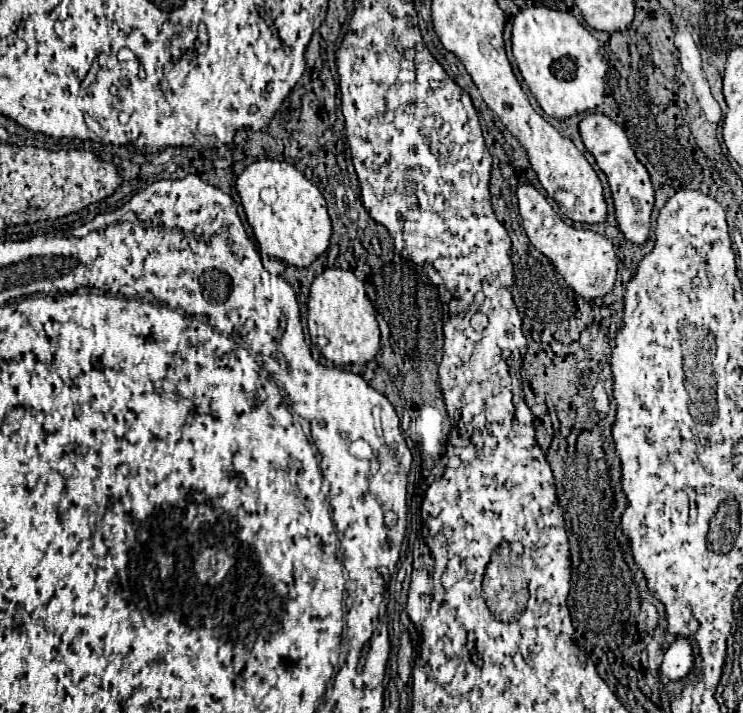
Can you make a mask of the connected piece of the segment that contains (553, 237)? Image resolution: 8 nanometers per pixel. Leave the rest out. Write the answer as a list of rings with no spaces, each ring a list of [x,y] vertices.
[[[518,186],[518,206],[522,216],[522,226],[532,242],[532,246],[542,252],[554,268],[562,274],[564,282],[584,300],[594,300],[606,296],[614,288],[618,260],[614,254],[612,240],[592,232],[568,226],[548,204],[548,200],[534,186]]]

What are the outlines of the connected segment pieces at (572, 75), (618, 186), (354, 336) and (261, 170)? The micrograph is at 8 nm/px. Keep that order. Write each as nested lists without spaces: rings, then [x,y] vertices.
[[[546,6],[524,8],[514,18],[512,54],[532,96],[552,118],[570,118],[604,102],[608,60],[598,40],[570,14]]]
[[[588,114],[580,122],[580,136],[584,140],[586,150],[596,158],[598,168],[608,178],[620,230],[624,232],[624,236],[632,244],[638,244],[638,246],[644,244],[650,236],[650,216],[652,216],[652,208],[654,208],[654,188],[650,184],[648,170],[638,162],[628,138],[626,138],[626,132],[604,114]]]
[[[330,268],[314,280],[308,298],[308,330],[320,356],[334,364],[366,364],[380,350],[376,310],[364,292],[364,284],[350,270]]]
[[[258,160],[238,176],[236,190],[242,198],[248,224],[254,230],[254,238],[258,240],[262,254],[284,260],[296,268],[306,268],[330,246],[332,224],[326,200],[292,164]]]

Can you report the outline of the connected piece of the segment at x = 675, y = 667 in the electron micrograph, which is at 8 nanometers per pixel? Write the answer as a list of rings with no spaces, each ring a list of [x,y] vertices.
[[[678,636],[668,646],[668,650],[664,652],[660,670],[662,670],[662,676],[666,676],[668,680],[682,680],[682,678],[686,678],[690,674],[692,664],[694,664],[692,644],[690,644],[688,638]]]

